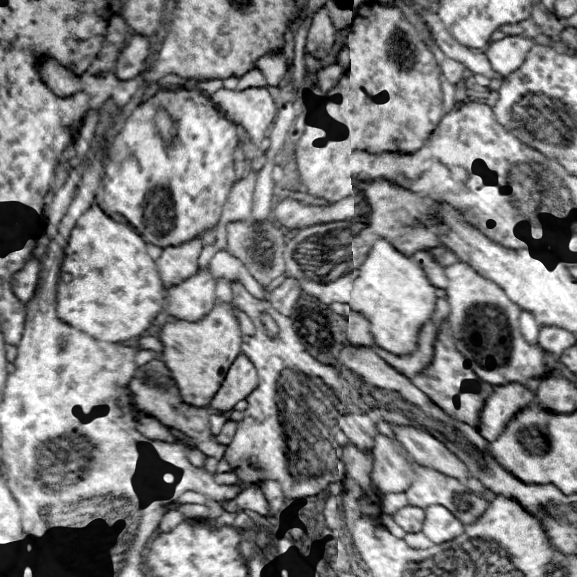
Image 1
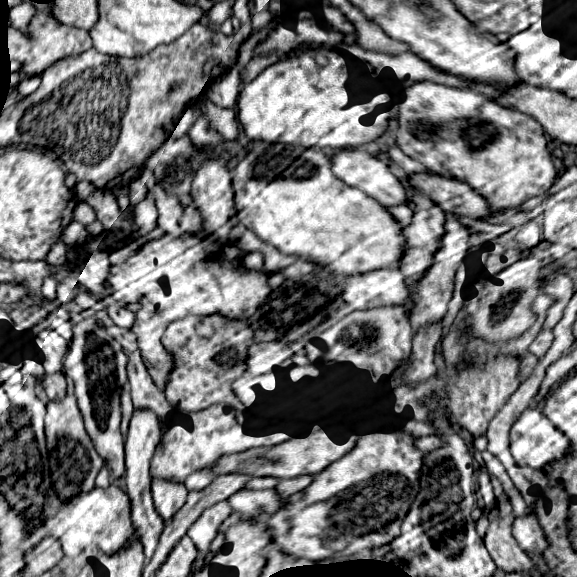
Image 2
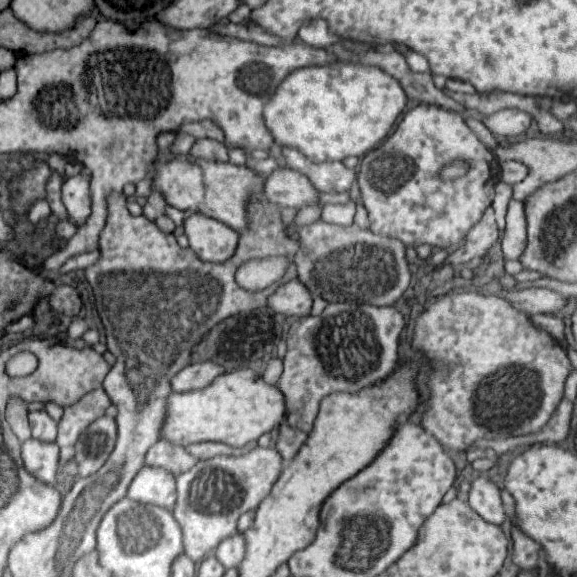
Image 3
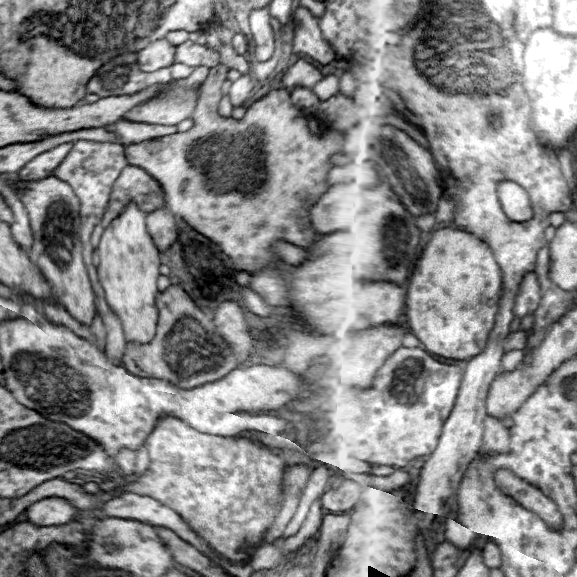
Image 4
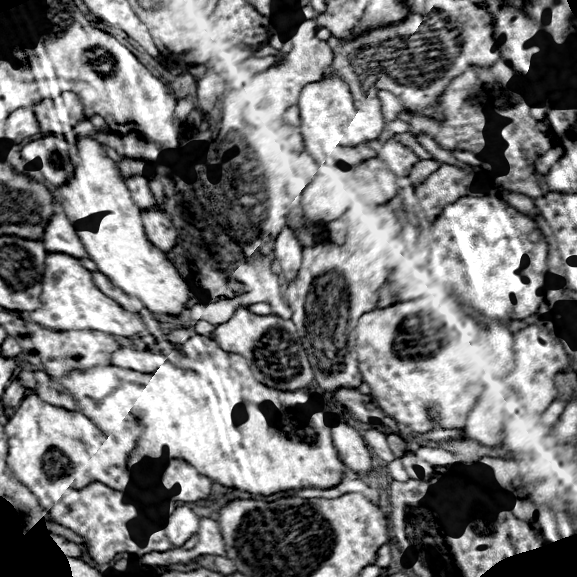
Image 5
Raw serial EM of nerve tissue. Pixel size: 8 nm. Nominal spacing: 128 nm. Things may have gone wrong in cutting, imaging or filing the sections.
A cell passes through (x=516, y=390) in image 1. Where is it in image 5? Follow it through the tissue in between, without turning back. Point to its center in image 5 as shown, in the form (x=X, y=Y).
(x=59, y=237)

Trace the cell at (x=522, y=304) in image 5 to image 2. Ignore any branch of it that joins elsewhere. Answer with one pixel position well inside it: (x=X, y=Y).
(x=300, y=103)

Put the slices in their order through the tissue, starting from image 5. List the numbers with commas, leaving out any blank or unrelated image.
5, 3, 1, 4, 2

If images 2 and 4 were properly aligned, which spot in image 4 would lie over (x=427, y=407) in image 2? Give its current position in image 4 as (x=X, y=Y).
(x=163, y=437)

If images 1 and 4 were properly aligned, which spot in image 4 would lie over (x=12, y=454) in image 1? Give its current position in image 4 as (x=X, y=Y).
(x=542, y=126)

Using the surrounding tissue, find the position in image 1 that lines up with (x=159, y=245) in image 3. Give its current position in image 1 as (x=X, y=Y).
(x=252, y=426)

